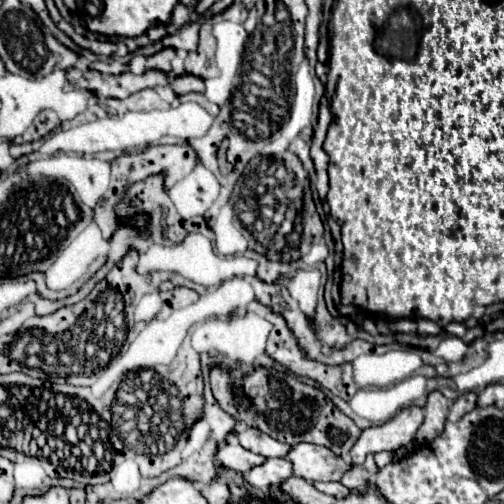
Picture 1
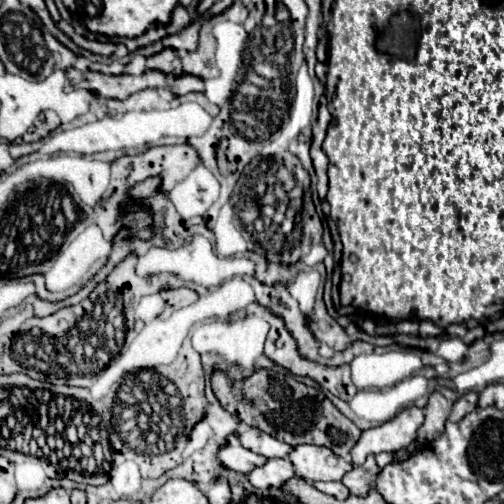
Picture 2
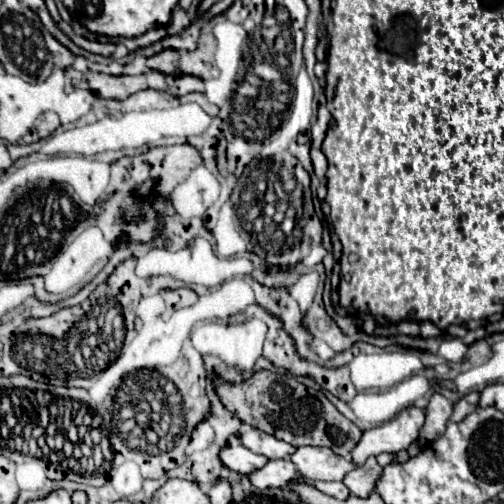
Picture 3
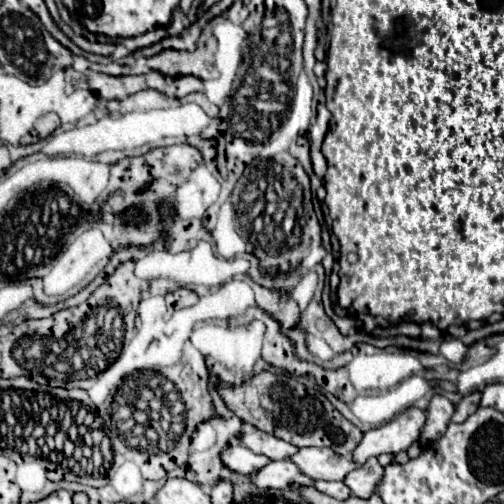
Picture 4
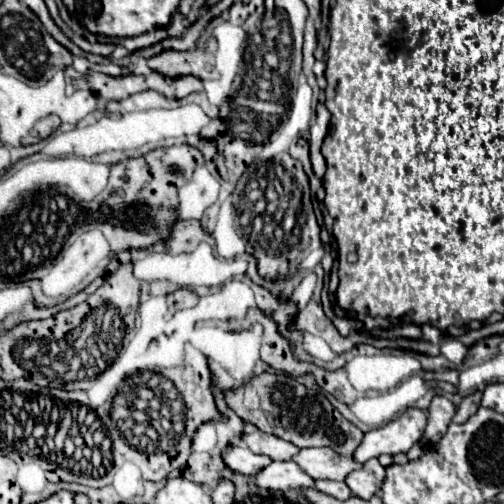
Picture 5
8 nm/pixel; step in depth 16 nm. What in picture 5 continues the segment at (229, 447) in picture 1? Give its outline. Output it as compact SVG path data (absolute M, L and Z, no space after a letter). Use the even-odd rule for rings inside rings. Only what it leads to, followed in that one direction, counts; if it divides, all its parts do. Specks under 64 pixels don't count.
M232 446L228 452L224 452L224 462L234 472L240 472L240 474L246 474L246 476L256 476L256 472L266 468L272 460L268 456L254 454L248 448Z

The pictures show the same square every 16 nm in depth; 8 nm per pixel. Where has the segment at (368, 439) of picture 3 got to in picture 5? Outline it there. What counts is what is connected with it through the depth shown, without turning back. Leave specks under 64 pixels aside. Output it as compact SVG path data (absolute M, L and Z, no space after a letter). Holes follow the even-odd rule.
M418 408L406 410L396 420L388 422L384 428L372 430L364 436L364 442L354 452L354 460L364 464L370 458L378 458L382 454L400 454L408 452L424 434L426 428L426 412Z

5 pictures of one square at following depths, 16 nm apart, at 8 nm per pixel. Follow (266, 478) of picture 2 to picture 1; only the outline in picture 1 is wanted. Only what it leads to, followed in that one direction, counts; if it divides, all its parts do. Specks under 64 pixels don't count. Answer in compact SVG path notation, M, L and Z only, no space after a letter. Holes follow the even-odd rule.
M268 458L262 466L256 466L248 474L244 474L244 478L256 488L268 488L268 486L280 486L292 474L294 472L292 472L290 460Z

